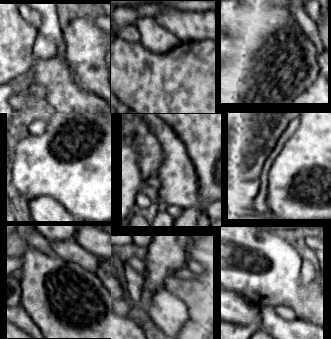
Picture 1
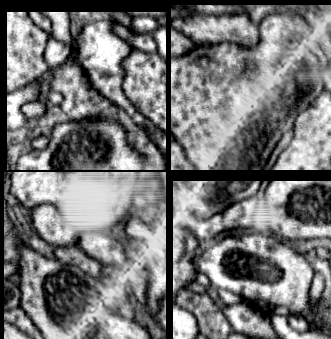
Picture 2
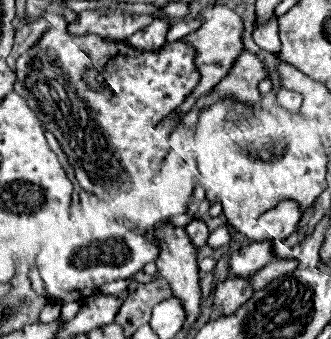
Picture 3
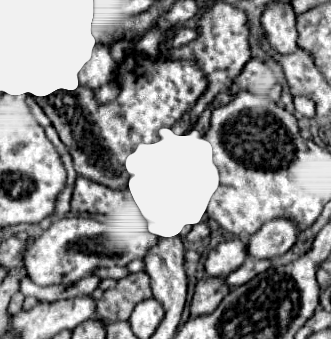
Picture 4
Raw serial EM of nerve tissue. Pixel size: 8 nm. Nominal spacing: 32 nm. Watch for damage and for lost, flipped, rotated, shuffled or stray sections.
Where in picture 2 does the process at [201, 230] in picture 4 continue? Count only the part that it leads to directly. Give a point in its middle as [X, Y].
[136, 230]

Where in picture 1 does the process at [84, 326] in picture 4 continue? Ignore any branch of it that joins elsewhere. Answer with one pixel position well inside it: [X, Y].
[226, 338]

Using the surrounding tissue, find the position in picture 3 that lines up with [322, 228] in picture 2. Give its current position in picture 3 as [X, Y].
[14, 223]

